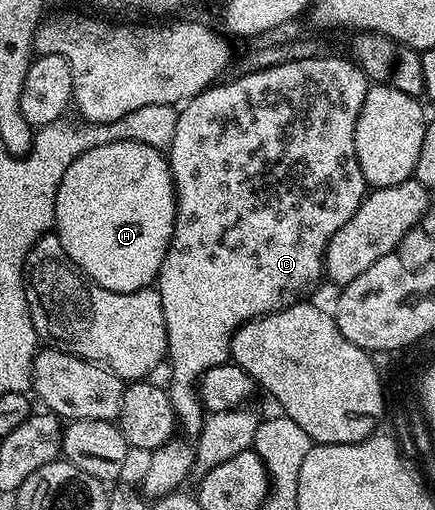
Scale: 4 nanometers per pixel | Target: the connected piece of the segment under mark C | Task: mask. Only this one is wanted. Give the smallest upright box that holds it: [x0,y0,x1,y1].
[158,56,370,436]

